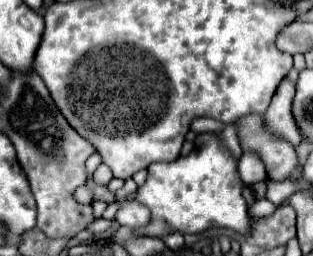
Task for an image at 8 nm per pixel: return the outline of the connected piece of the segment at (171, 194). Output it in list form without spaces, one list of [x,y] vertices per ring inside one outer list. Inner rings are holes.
[[[206,133],[198,147],[194,147],[190,155],[176,159],[172,163],[152,163],[148,167],[148,179],[142,187],[138,187],[138,197],[142,205],[146,205],[152,211],[152,223],[146,229],[136,229],[136,235],[148,235],[148,237],[162,237],[174,229],[180,233],[198,233],[212,228],[229,228],[242,234],[246,234],[250,226],[248,207],[242,196],[244,183],[240,179],[240,173],[236,171],[236,159],[232,153],[222,145],[220,135]]]

